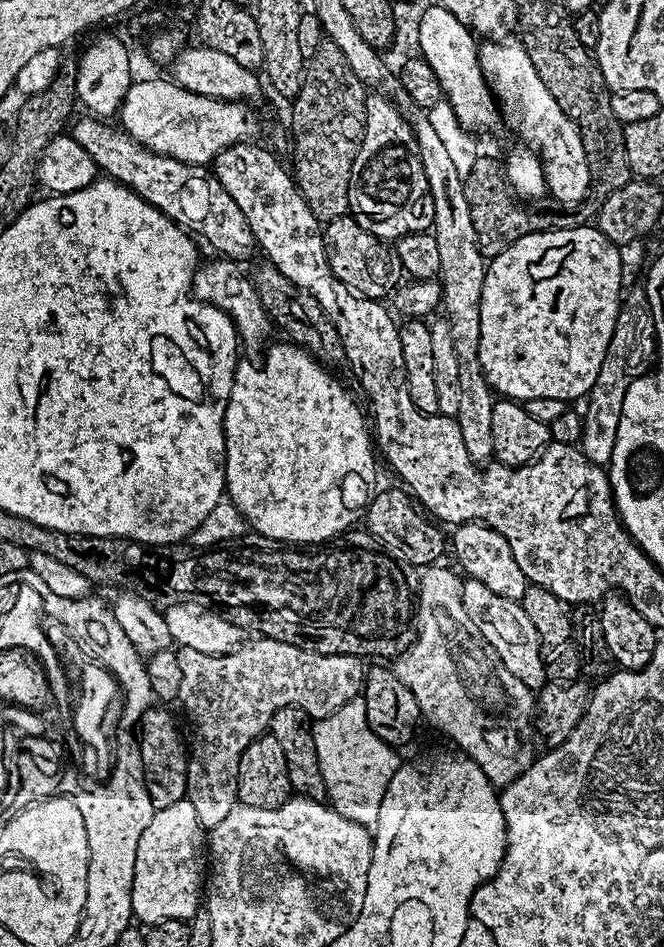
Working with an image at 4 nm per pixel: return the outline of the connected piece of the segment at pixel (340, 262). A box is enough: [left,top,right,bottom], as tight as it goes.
[322,214,404,301]

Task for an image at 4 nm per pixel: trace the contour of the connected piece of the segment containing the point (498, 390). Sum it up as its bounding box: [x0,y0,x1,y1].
[478,226,626,402]

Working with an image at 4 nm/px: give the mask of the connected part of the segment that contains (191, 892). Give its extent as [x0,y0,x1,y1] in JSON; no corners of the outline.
[132,798,206,926]

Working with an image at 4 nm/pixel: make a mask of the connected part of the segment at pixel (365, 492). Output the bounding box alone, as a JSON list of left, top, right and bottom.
[224,342,377,546]

